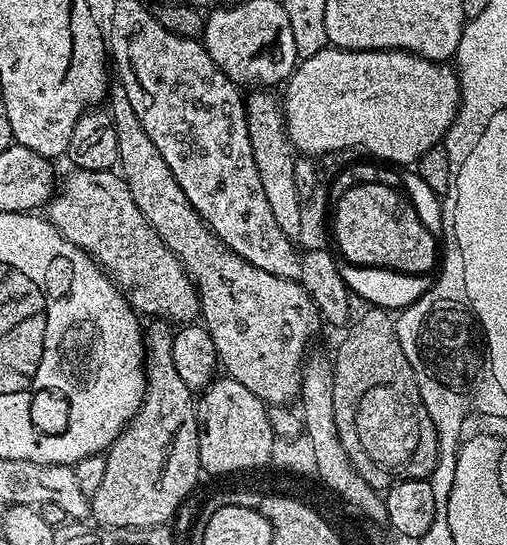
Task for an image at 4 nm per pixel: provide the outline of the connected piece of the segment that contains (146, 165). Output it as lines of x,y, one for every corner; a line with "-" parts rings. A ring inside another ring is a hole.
121,85
109,88
109,103
108,112
113,119
115,133
118,134
117,166
120,168
122,180
128,185
128,193
132,193
132,201
136,201
140,213
144,213
152,229
156,229
158,236
165,241
166,248
182,262
182,267
197,287
200,319
206,332
212,337
212,345
218,354
221,370
226,370
223,372
229,378
240,381
244,389
256,393
256,397
260,397
263,403
289,404
289,399
299,394
304,356
307,354
306,346
309,345
318,323
320,324
317,305
299,283
276,277
272,273
264,273
264,269
256,269
256,265
232,253
232,249
228,249
228,245
224,245
220,237
212,233
200,213
192,209
188,197
184,197
184,189
180,189
180,185
172,177
172,169
168,169
168,161
160,157
160,149
152,145
152,137
144,133
144,125
140,125
140,117
136,117
136,109
132,109
132,101
128,101
128,93
124,93

